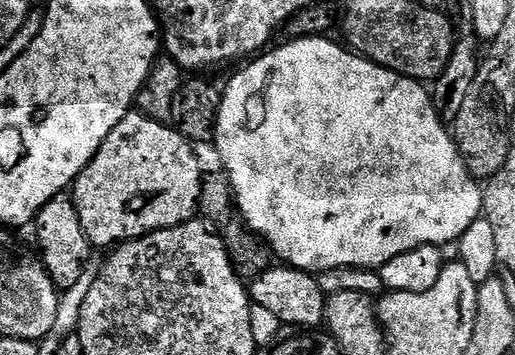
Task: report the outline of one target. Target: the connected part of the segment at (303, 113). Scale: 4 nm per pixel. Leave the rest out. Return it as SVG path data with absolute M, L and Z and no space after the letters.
M325 36L290 39L290 44L285 44L274 52L266 51L252 62L246 63L246 68L235 73L230 78L229 85L224 85L215 145L221 151L221 160L225 163L223 168L230 186L233 187L235 208L240 219L242 216L249 223L250 230L258 232L273 247L274 254L281 259L278 261L284 262L290 268L301 268L314 274L333 272L336 268L381 270L387 262L391 262L391 258L404 252L415 252L425 245L452 245L460 240L467 226L471 226L471 222L482 215L483 192L478 181L466 171L465 160L446 121L437 115L430 89L420 80L401 76L389 68L381 68L372 60L367 60L348 47L340 43L337 45L329 39Z

